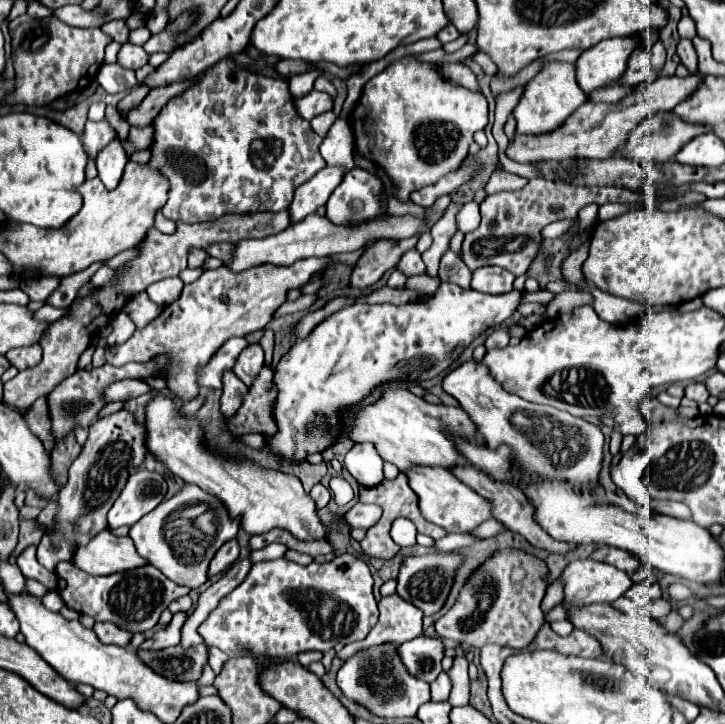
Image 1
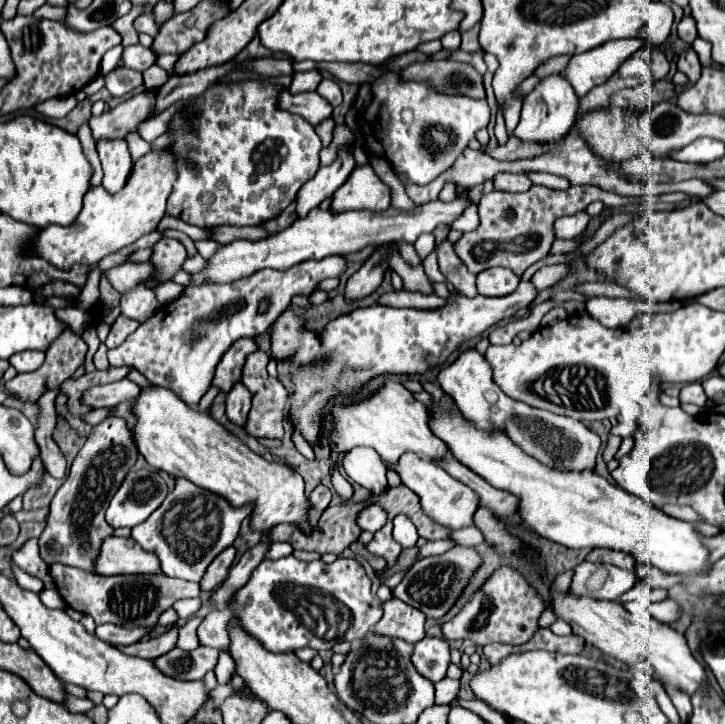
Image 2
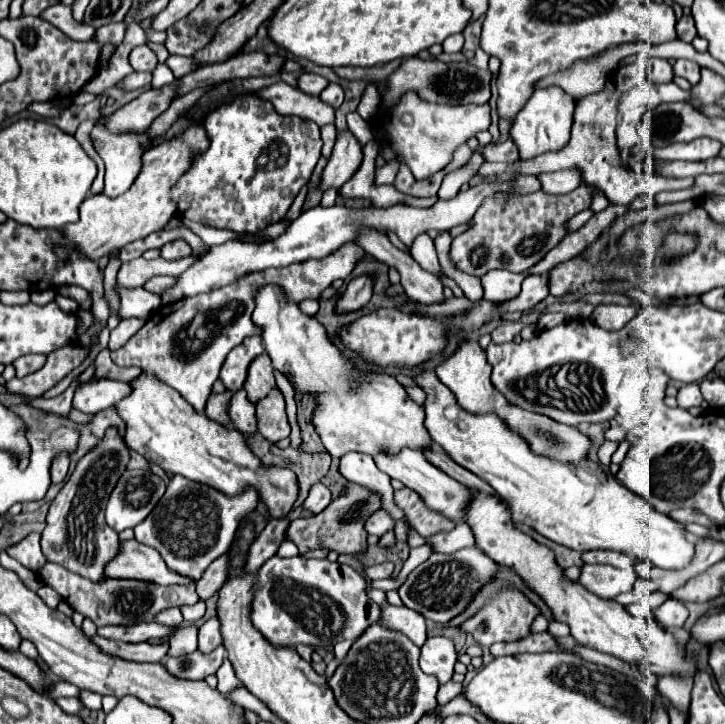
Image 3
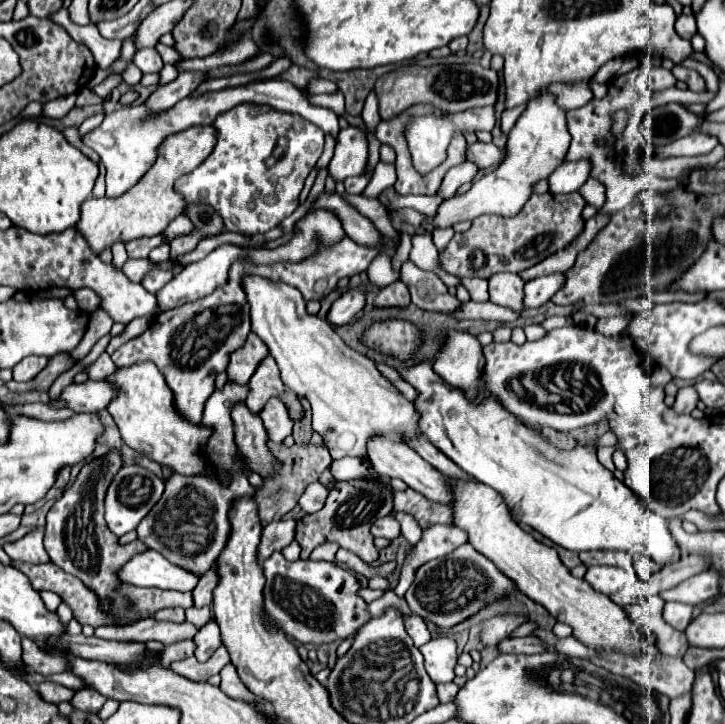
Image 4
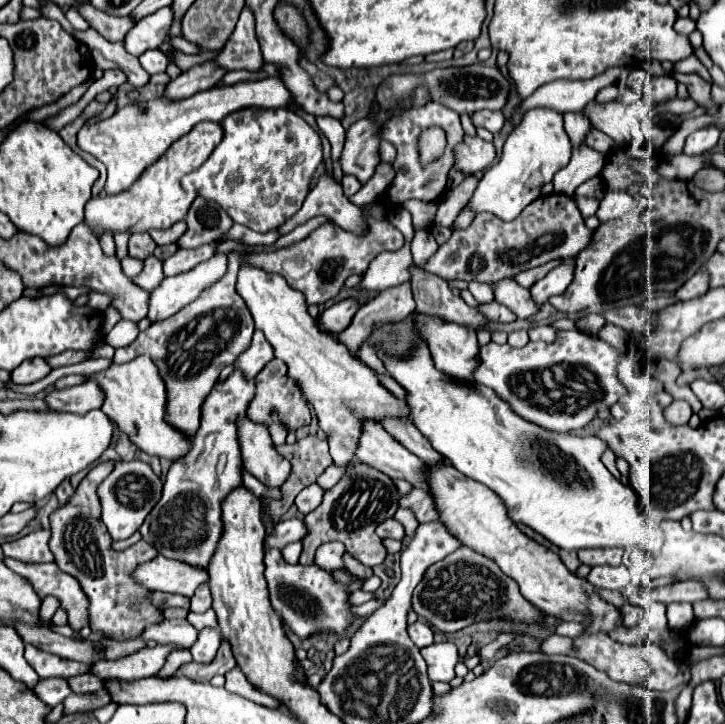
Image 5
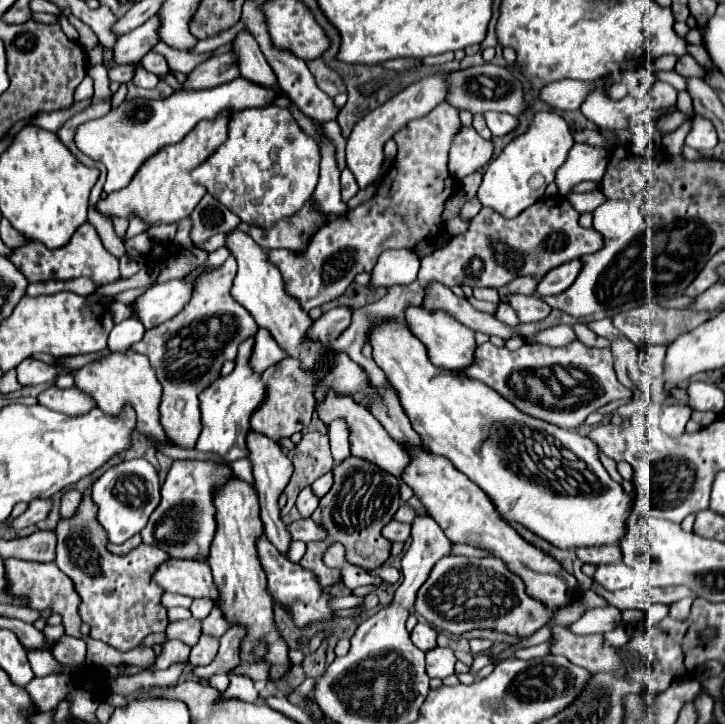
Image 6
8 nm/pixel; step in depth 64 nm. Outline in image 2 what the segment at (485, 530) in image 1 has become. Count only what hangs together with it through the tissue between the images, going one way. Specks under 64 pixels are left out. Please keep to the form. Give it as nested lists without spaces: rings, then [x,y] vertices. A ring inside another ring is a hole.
[[[468,526],[468,528],[454,530],[454,532],[450,534],[450,540],[452,540],[456,546],[476,548],[478,544],[482,544],[482,542],[484,542],[484,536],[482,536],[482,532],[480,532],[476,526]]]

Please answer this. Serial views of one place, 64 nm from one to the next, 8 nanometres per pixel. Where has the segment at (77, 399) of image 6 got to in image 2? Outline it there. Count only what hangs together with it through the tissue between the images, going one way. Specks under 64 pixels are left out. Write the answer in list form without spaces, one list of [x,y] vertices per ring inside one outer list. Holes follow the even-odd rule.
[[[124,378],[124,380],[118,380],[118,382],[110,382],[110,384],[90,388],[82,396],[82,404],[92,408],[92,410],[96,410],[96,408],[114,408],[120,402],[134,400],[138,394],[140,394],[138,384]]]

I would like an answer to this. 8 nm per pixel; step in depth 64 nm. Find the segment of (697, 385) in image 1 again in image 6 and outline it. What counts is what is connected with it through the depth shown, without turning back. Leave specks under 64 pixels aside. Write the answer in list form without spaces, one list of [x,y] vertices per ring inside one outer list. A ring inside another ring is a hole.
[[[668,406],[660,412],[660,430],[668,436],[680,436],[690,418],[690,410],[684,406]]]

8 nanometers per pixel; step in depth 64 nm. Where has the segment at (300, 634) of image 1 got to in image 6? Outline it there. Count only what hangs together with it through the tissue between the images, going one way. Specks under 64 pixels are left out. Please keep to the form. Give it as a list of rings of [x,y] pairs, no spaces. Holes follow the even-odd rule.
[[[262,534],[256,542],[258,548],[258,558],[260,564],[268,576],[268,592],[280,600],[282,604],[286,604],[292,610],[292,618],[296,622],[296,626],[306,626],[310,622],[318,622],[318,620],[326,620],[332,616],[332,610],[328,608],[328,600],[330,596],[322,594],[320,584],[316,582],[314,574],[304,570],[300,564],[292,564],[290,560],[284,560],[284,556],[280,552],[276,552],[276,547],[266,540],[266,536]],[[202,634],[198,644],[192,646],[190,664],[192,666],[206,666],[206,664],[210,664],[216,658],[216,654],[218,654],[218,646],[220,644],[218,644],[216,638],[212,638],[208,634]]]

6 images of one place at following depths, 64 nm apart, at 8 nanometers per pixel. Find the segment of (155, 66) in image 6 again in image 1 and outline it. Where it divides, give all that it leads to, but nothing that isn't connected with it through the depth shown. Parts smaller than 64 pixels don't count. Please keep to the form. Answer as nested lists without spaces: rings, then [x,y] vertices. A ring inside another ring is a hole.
[[[124,44],[118,52],[118,64],[124,66],[124,68],[132,68],[132,70],[138,70],[142,66],[148,64],[148,52],[144,52],[142,46],[136,46],[136,44]]]

